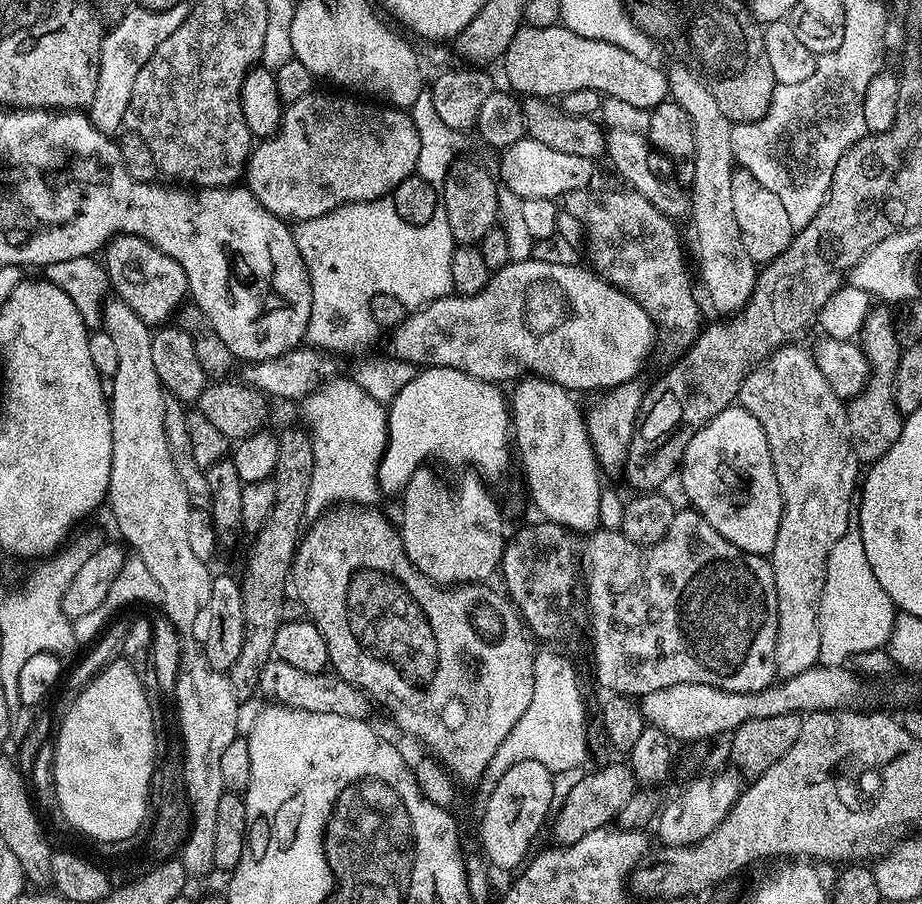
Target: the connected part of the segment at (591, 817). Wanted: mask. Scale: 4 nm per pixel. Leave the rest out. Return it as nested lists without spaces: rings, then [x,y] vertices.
[[[627,763],[608,764],[597,772],[588,772],[581,780],[572,784],[572,789],[564,796],[564,801],[559,801],[554,812],[552,836],[557,845],[573,844],[578,838],[586,838],[593,830],[609,827],[615,821],[616,815],[630,802],[630,798],[638,791],[638,785],[632,769]]]

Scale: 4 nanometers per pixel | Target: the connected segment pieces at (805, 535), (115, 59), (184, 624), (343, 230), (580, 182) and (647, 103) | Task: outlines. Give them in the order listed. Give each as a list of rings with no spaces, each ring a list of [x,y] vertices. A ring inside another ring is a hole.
[[[796,347],[777,348],[772,355],[755,365],[740,383],[738,397],[739,407],[754,414],[762,430],[766,430],[766,442],[770,446],[770,458],[784,503],[778,526],[778,538],[774,538],[774,546],[770,553],[774,586],[778,594],[778,630],[774,658],[776,674],[780,678],[801,674],[802,671],[810,670],[818,664],[820,658],[818,606],[826,578],[828,555],[830,550],[834,550],[834,542],[838,542],[842,534],[846,534],[850,523],[848,511],[851,508],[853,511],[854,493],[858,488],[858,476],[856,480],[858,461],[848,440],[848,413],[845,401],[836,396],[834,390],[830,390],[830,382],[826,382],[822,370],[818,370],[815,359]]]
[[[184,2],[159,10],[134,6],[119,22],[107,29],[100,51],[98,90],[94,90],[94,102],[86,109],[86,115],[92,119],[94,126],[98,126],[98,130],[109,134],[121,131],[128,115],[130,98],[134,94],[134,82],[138,82],[138,70],[146,66],[157,46],[170,38],[170,34],[174,34],[178,26],[182,26],[182,22],[188,17],[188,10],[189,5]]]
[[[108,298],[103,302],[103,323],[102,331],[110,334],[110,338],[114,338],[114,350],[118,350],[118,370],[110,377],[110,407],[112,409],[112,465],[110,466],[110,486],[108,487],[108,495],[106,502],[110,509],[110,515],[117,520],[118,530],[121,537],[126,541],[132,543],[131,551],[142,558],[142,562],[146,562],[146,567],[150,569],[150,574],[154,574],[154,584],[162,586],[162,598],[159,602],[159,607],[163,615],[167,617],[168,621],[173,624],[176,631],[182,637],[181,644],[181,660],[180,669],[177,672],[177,684],[175,695],[175,708],[179,717],[179,735],[182,738],[183,758],[184,758],[184,789],[188,792],[188,798],[192,805],[192,826],[188,833],[188,839],[184,841],[184,847],[178,853],[179,860],[184,864],[184,869],[188,872],[189,877],[196,878],[196,876],[204,876],[207,872],[213,871],[212,863],[214,862],[214,829],[216,820],[218,818],[218,798],[222,798],[222,794],[226,790],[222,782],[222,754],[226,751],[226,746],[230,746],[230,742],[234,742],[234,738],[238,734],[236,723],[240,720],[240,705],[241,701],[235,694],[235,690],[231,686],[225,673],[214,670],[204,657],[204,651],[200,649],[200,644],[194,638],[194,618],[198,618],[198,610],[202,610],[202,606],[206,606],[206,601],[210,599],[210,586],[212,585],[212,577],[214,575],[213,569],[208,568],[209,565],[203,560],[199,560],[192,551],[188,535],[186,535],[186,518],[190,518],[190,514],[194,511],[191,504],[188,503],[186,496],[186,487],[182,486],[182,480],[178,476],[178,472],[174,470],[173,459],[170,458],[169,442],[166,438],[165,429],[165,409],[164,398],[165,390],[160,385],[158,378],[158,370],[154,370],[154,357],[152,352],[152,334],[153,329],[146,322],[142,322],[142,318],[138,318],[138,314],[134,314],[134,310],[130,310],[130,306],[126,306],[126,302],[122,302],[119,298]]]
[[[390,198],[367,200],[357,204],[344,204],[322,218],[301,220],[292,228],[292,237],[302,254],[312,287],[312,305],[308,323],[307,343],[322,352],[356,352],[368,348],[381,335],[382,329],[371,317],[368,303],[379,292],[393,295],[407,310],[422,308],[443,296],[453,295],[450,278],[450,262],[454,241],[450,234],[450,222],[437,214],[428,224],[407,224],[398,218],[394,202]]]
[[[525,138],[514,142],[503,149],[499,156],[499,183],[511,192],[517,201],[546,198],[556,202],[570,192],[589,187],[596,176],[597,161],[595,159],[582,158],[578,154],[562,154],[562,150],[550,150],[550,146],[542,146],[542,142],[537,140]]]
[[[563,24],[554,27],[521,25],[502,57],[509,89],[519,95],[561,98],[578,90],[592,89],[640,109],[651,110],[669,97],[668,77],[662,68],[648,62],[645,57],[630,54],[613,43],[578,35]]]

